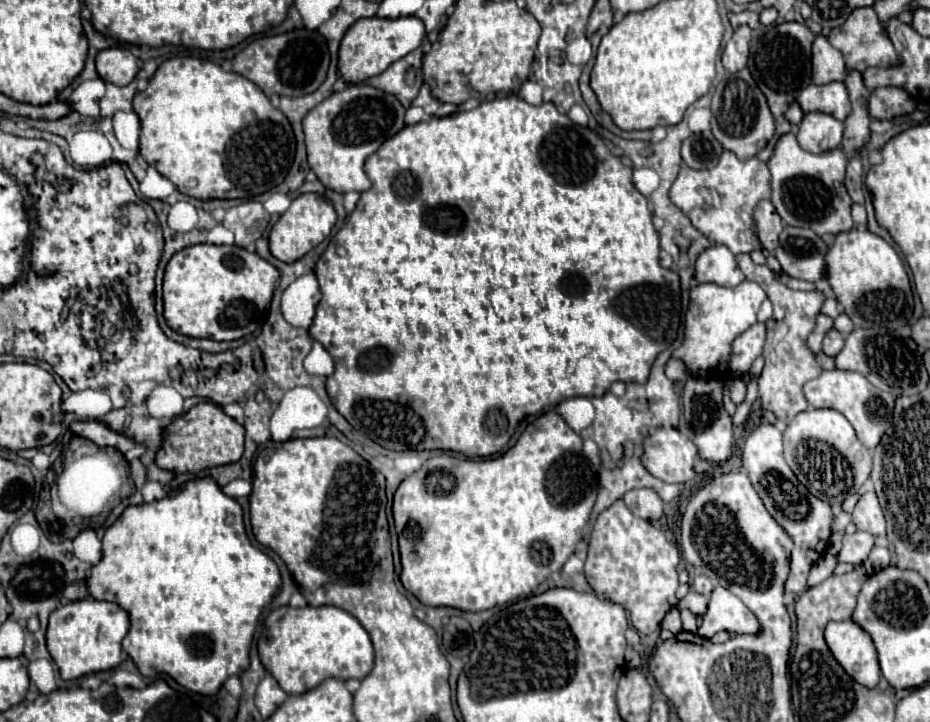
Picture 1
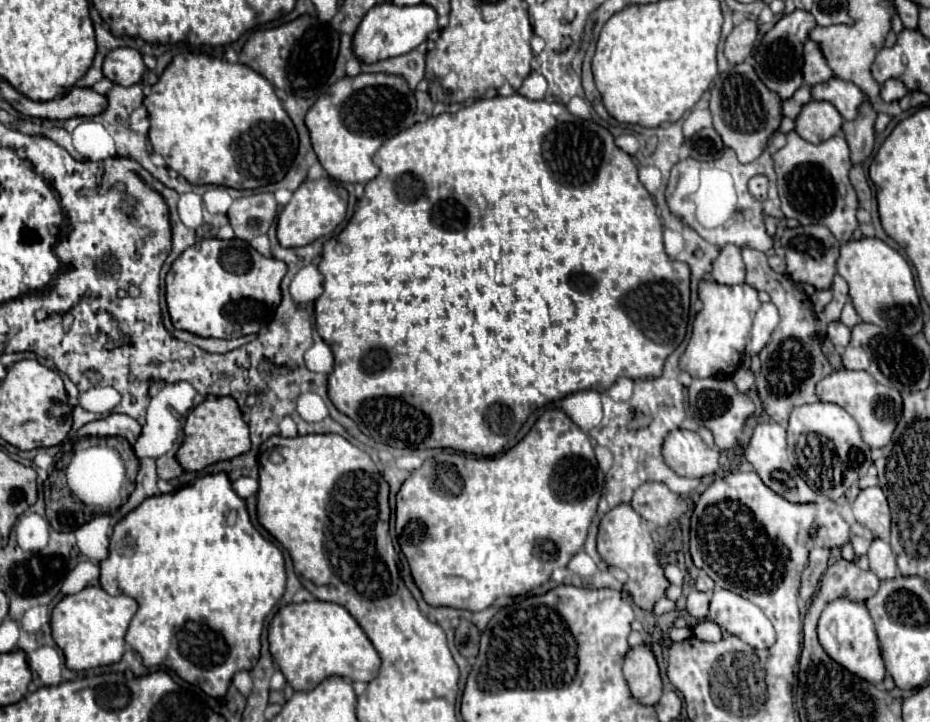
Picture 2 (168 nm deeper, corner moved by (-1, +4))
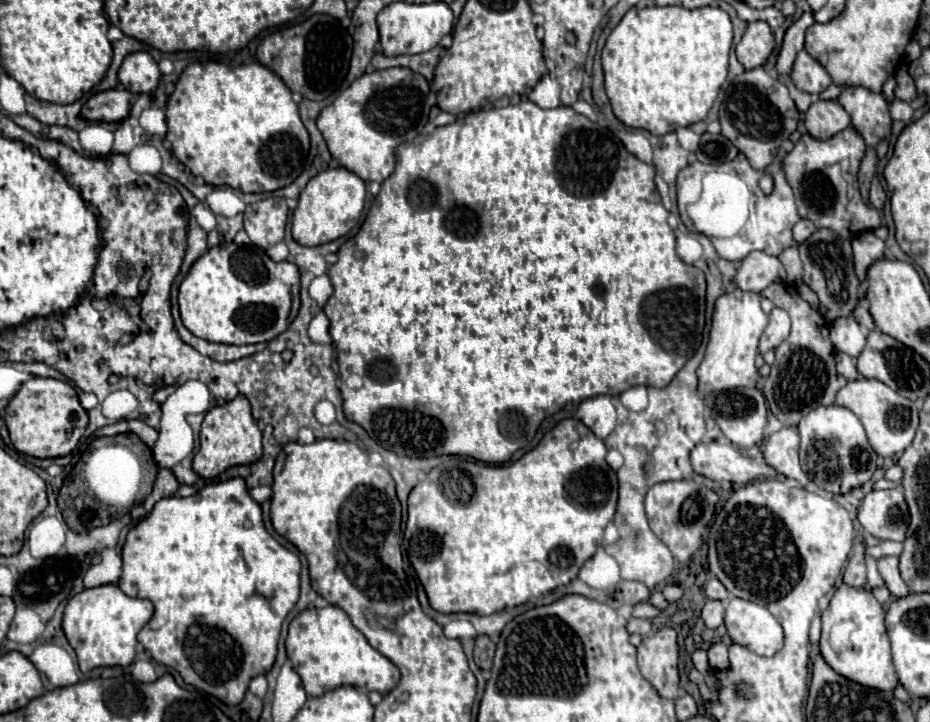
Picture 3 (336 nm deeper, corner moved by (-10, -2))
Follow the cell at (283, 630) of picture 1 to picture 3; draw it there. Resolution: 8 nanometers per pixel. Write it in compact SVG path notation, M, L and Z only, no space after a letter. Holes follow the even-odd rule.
M338 606L326 608L308 608L300 612L288 628L286 638L288 658L292 660L294 670L302 678L302 686L308 696L322 696L324 692L350 684L358 688L366 688L368 692L390 692L398 680L398 668L376 648L372 648L366 636L350 622L344 610Z

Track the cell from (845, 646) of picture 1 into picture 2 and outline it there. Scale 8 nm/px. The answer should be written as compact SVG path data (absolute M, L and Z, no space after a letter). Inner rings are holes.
M845 598L831 602L819 618L817 634L819 634L819 642L825 648L825 652L835 662L839 662L843 668L847 668L851 674L855 674L855 676L859 676L871 684L883 682L885 666L883 666L881 650L879 650L873 620L871 620L863 602L849 602Z

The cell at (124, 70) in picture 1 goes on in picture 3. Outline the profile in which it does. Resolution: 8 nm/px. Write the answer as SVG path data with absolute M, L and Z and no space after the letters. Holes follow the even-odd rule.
M134 52L124 58L118 78L124 84L126 90L134 94L154 92L160 82L160 70L158 62L148 52Z

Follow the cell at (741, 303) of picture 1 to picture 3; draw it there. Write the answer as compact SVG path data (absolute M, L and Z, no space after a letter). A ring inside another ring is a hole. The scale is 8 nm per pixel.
M734 290L730 294L722 294L714 306L710 342L706 348L706 356L698 368L700 392L708 396L714 390L746 386L754 388L758 380L758 372L754 366L754 358L758 354L758 340L768 324L768 316L760 308L760 294Z

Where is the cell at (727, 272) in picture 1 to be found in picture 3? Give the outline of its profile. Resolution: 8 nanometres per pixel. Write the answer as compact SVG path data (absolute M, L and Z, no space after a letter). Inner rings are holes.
M750 252L740 262L734 280L740 290L760 294L764 288L768 288L768 284L774 284L776 280L786 282L786 270L776 256L766 252Z

